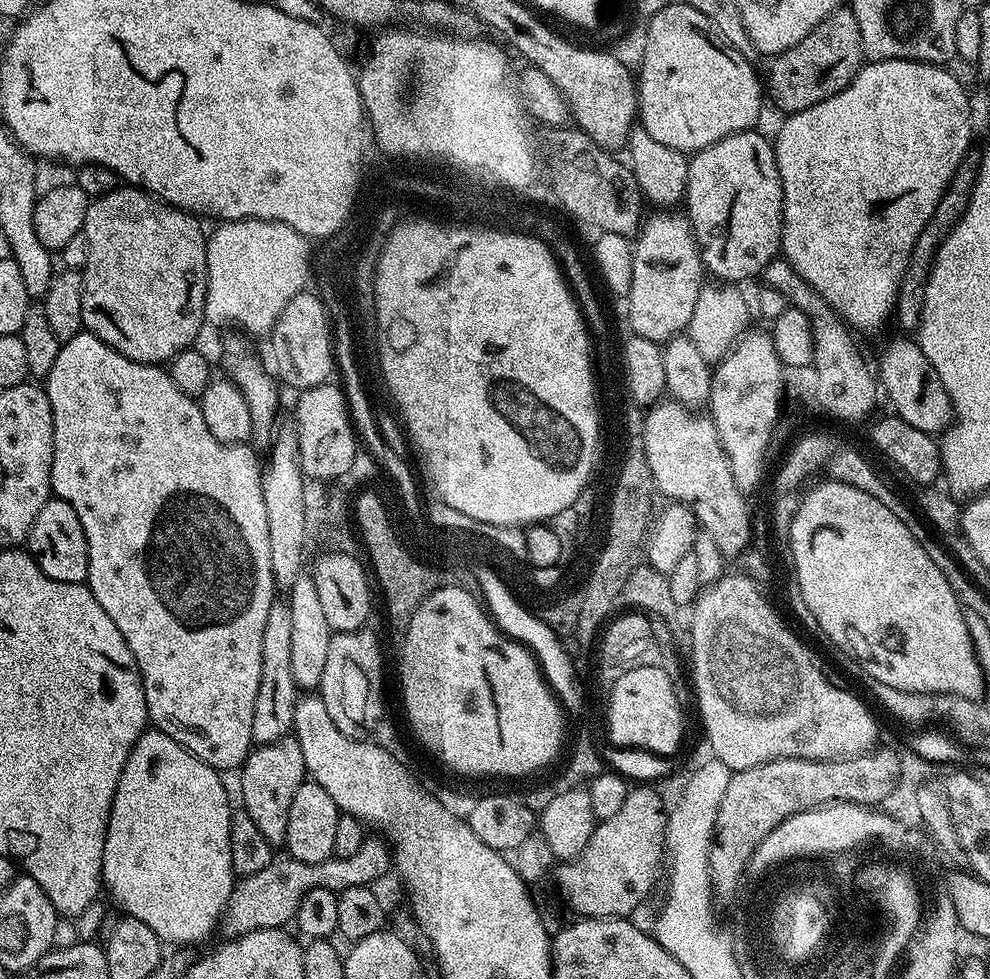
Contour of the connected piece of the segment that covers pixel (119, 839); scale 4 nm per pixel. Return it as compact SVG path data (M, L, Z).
M146 730L138 738L138 742L130 750L126 766L122 770L122 778L118 778L118 790L114 790L114 802L110 810L108 819L108 829L104 839L104 849L102 850L102 877L103 887L106 892L112 895L111 903L117 904L119 911L124 916L138 918L138 922L146 922L154 934L165 945L168 944L196 944L199 940L204 940L212 931L217 931L224 915L224 907L228 904L228 899L232 893L234 883L234 873L230 862L230 822L234 811L233 805L228 805L228 792L224 789L224 784L220 781L221 773L217 769L211 768L206 762L202 762L190 750L186 750L183 744L174 742L164 732Z

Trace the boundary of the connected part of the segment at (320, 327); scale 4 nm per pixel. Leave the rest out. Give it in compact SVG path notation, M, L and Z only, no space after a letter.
M305 290L286 302L286 310L282 310L278 322L272 327L271 340L272 356L276 359L275 375L290 387L303 390L327 384L333 379L333 329L325 303L317 293L315 296L311 290Z

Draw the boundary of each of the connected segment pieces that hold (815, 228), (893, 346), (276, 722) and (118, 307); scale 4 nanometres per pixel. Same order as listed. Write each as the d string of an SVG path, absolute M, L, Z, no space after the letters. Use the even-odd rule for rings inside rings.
M877 60L868 62L861 67L859 74L850 82L850 86L846 86L838 94L834 94L834 98L830 98L826 102L818 102L818 106L807 108L801 112L793 112L783 117L784 121L780 124L780 129L774 135L774 147L776 149L776 161L778 162L778 174L782 178L782 194L784 195L784 225L780 231L780 247L782 249L783 259L790 262L790 266L794 266L794 270L798 270L798 274L802 274L802 278L806 278L806 282L810 282L810 286L814 286L814 290L818 290L818 294L822 294L822 298L832 307L840 319L853 329L861 328L864 332L872 332L875 328L883 326L887 320L893 315L896 306L896 295L900 289L902 278L908 269L908 260L912 256L914 250L914 242L918 242L918 234L922 234L922 230L926 226L926 222L930 222L930 218L934 214L934 210L938 206L938 202L942 198L944 191L948 189L948 184L954 178L954 174L960 169L961 164L965 163L968 147L972 144L972 112L968 109L968 96L964 93L964 88L960 85L960 80L952 72L947 72L947 67L938 64L923 64L917 60Z
M892 340L884 348L880 356L880 372L878 368L878 384L888 395L893 404L895 415L900 416L910 426L923 432L940 434L953 423L954 413L950 394L946 394L946 386L942 386L942 378L938 378L938 370L930 366L926 354L922 354L919 343L912 340Z
M273 599L270 614L266 614L266 630L262 630L262 678L258 678L258 698L254 698L252 738L257 745L273 744L292 732L298 689L290 671L291 630L292 616L287 599Z
M121 186L115 188L110 194L97 196L91 201L86 210L86 222L84 233L90 241L90 262L82 269L84 277L84 289L82 290L82 322L87 331L95 334L106 346L110 346L118 354L130 358L134 362L143 364L154 364L157 366L167 365L179 352L184 352L193 347L200 336L200 327L205 327L204 307L206 306L206 282L208 271L206 270L206 250L208 242L206 232L200 229L201 221L191 212L184 212L173 204L166 204L164 201L145 192L142 188L135 186Z

